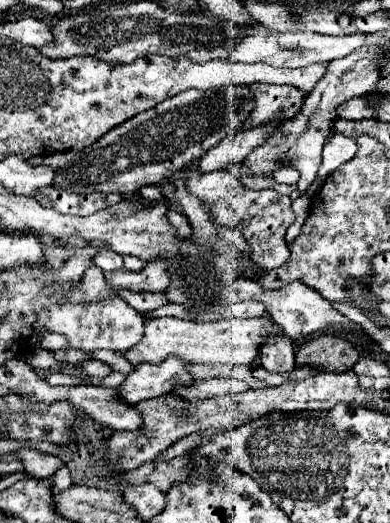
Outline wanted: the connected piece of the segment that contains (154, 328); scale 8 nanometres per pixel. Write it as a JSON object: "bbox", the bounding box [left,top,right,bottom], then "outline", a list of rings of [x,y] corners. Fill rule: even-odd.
{"bbox":[123,318,279,366],"outline":[[[155,318],[145,322],[143,340],[129,352],[123,352],[123,356],[133,366],[143,362],[161,364],[167,356],[177,356],[185,364],[251,364],[267,338],[277,336],[277,332],[279,326],[271,318],[227,318],[211,324],[189,322],[181,318]]]}

